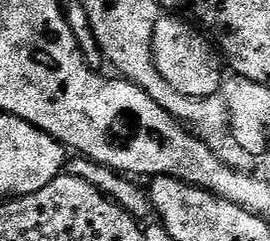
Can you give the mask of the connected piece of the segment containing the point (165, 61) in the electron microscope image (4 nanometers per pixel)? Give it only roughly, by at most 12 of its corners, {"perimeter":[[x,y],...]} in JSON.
{"perimeter":[[161,16],[151,55],[187,98],[214,98],[225,74],[190,21]]}

